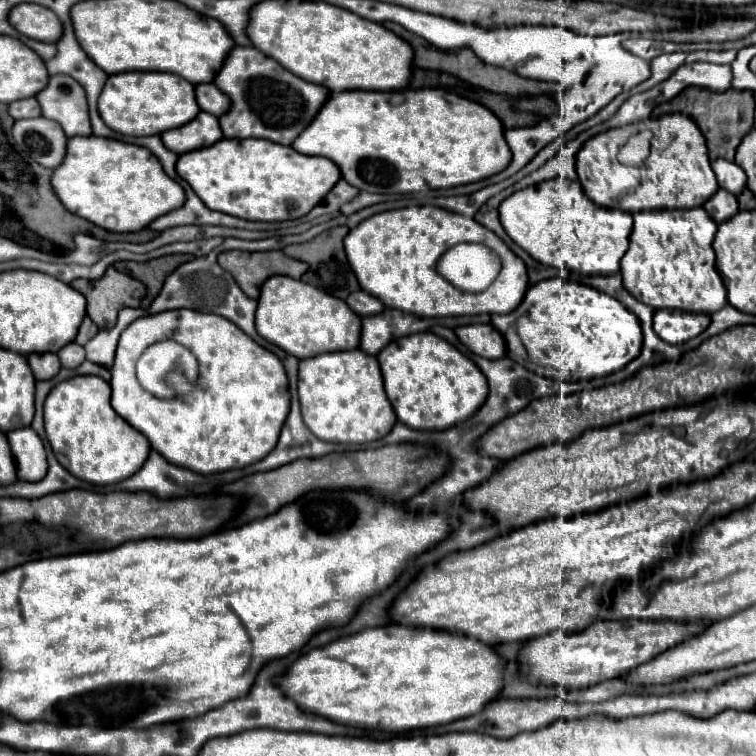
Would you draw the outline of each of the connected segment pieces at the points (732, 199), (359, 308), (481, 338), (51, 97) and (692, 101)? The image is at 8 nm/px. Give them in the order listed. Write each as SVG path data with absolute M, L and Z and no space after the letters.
M719 189L705 205L703 209L711 215L711 219L715 219L715 223L727 221L733 215L739 213L739 205L737 205L737 197L727 193L725 189Z
M355 291L347 297L347 305L351 307L351 311L355 311L359 317L367 317L367 315L379 315L385 307L383 303L379 303L379 299L367 295L365 291Z
M473 323L455 329L459 341L475 355L485 359L505 357L505 339L489 323Z
M53 75L49 79L49 85L37 95L37 101L41 105L43 117L57 121L67 137L75 135L91 135L91 123L89 123L89 113L87 113L87 99L83 87L69 75Z
M689 87L689 89L681 91L675 99L665 103L667 113L683 113L683 115L689 115L697 123L703 137L707 139L711 161L715 161L719 157L733 161L735 149L741 143L741 137L745 137L753 129L753 109L755 109L753 95L749 95L747 91L735 91L735 89L715 93L709 89Z

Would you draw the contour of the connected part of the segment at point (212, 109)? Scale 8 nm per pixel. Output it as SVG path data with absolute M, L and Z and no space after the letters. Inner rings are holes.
M213 83L197 85L195 91L197 91L199 107L215 117L223 115L223 111L227 111L227 107L231 107L231 101L227 99L227 95L223 95L223 91L219 91Z

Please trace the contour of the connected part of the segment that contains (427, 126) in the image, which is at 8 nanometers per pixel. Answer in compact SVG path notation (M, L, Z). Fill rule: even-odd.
M403 89L403 91L389 91L389 93L379 93L379 91L341 91L341 93L331 93L327 103L321 107L319 115L311 121L311 127L295 139L293 149L303 153L303 155L321 155L331 159L335 165L339 165L343 179L357 187L359 191L367 193L415 193L415 191L425 191L425 189L447 189L447 187L457 187L457 185L467 185L467 183L477 183L483 179L489 179L491 175L497 175L507 167L511 161L511 149L507 147L507 141L503 139L503 125L501 121L483 105L463 99L453 93L445 93L443 89Z

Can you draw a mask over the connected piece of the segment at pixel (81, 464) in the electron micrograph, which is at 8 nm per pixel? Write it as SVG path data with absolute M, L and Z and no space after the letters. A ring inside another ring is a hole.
M77 375L59 383L45 401L45 433L57 459L73 477L93 485L113 485L131 477L151 451L147 437L113 411L109 395L109 383L101 377Z

